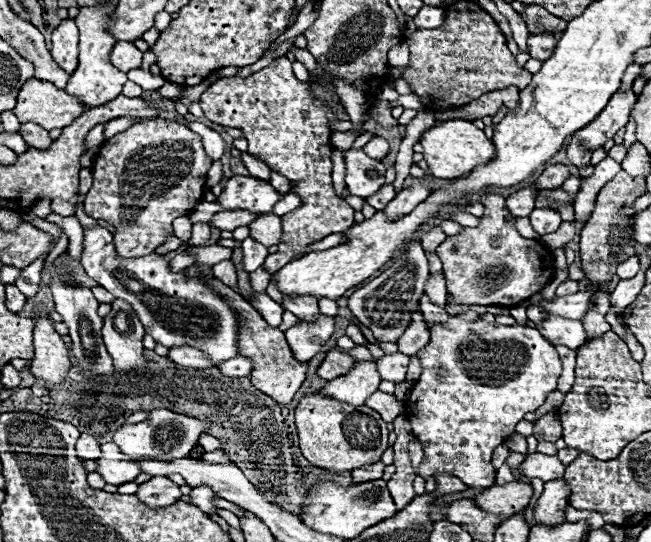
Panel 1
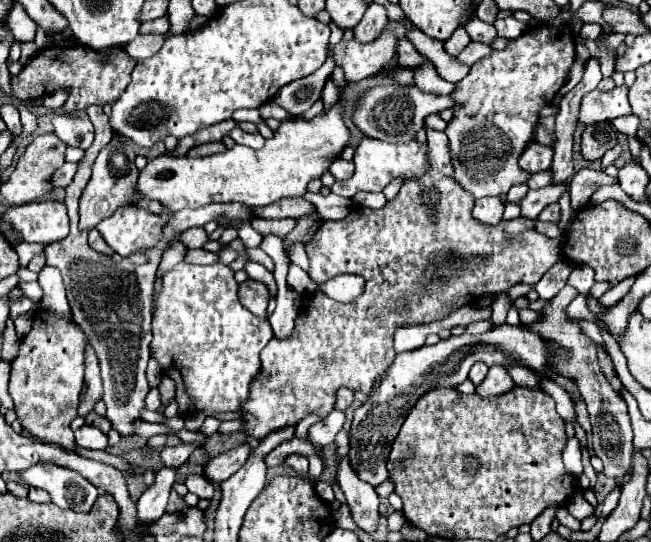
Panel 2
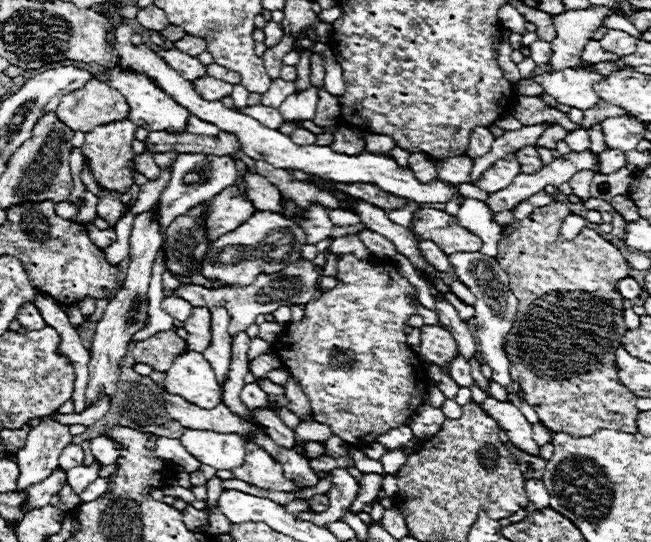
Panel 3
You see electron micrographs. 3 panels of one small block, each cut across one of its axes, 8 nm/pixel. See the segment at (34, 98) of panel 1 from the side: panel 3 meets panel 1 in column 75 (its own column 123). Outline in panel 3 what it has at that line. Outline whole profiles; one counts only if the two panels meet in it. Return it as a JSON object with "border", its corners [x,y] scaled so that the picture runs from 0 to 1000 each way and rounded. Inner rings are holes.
{"border":[[[144,144],[144,151],[135,151],[126,166],[101,173],[86,210],[111,240],[138,244],[147,232],[197,218],[200,196],[181,166]]]}

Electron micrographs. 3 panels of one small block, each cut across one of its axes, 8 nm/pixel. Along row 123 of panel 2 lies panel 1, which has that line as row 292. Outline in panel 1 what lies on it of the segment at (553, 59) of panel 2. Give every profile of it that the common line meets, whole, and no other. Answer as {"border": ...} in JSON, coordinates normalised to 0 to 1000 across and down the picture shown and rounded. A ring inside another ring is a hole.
{"border":[[[750,358],[737,369],[747,395],[731,421],[713,421],[704,435],[688,435],[670,469],[682,487],[688,542],[710,561],[737,565],[793,565],[826,542],[851,506],[851,476],[826,443],[811,443],[796,432],[786,413],[786,395],[777,387],[768,358]]]}

